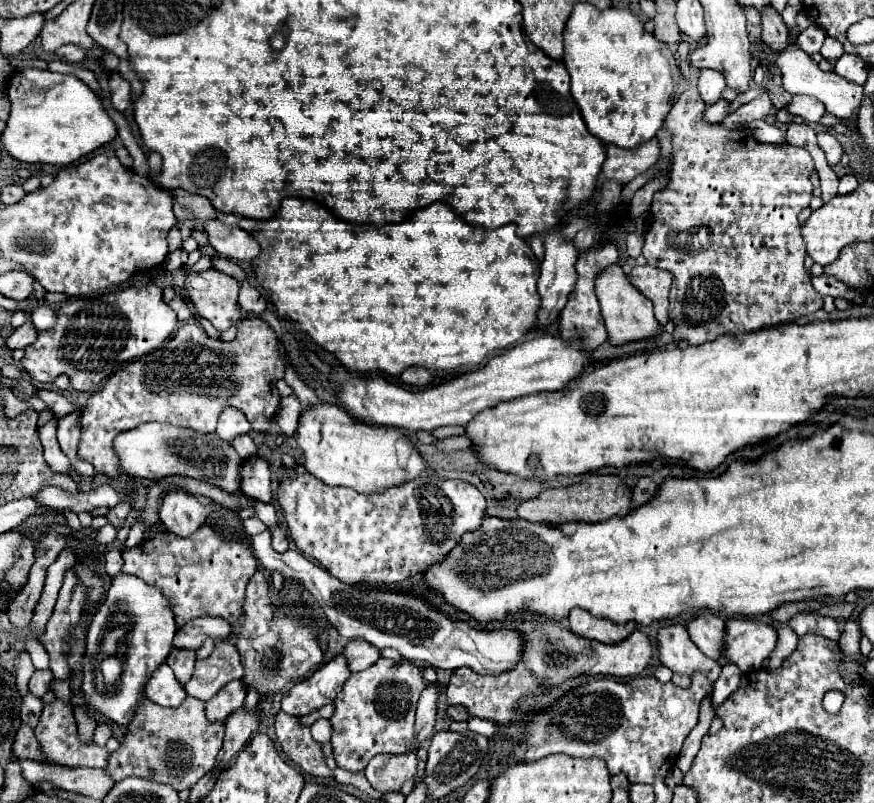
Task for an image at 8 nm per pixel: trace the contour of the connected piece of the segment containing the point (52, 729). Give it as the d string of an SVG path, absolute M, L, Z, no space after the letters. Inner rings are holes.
M56 698L50 704L44 704L44 710L40 714L38 726L34 728L36 740L42 748L44 760L48 764L56 764L56 766L68 766L68 768L76 768L79 766L90 768L104 768L108 766L108 756L110 752L106 750L106 746L98 746L94 742L82 742L78 738L78 728L76 728L76 718L74 718L74 708L70 704L64 704L60 698Z

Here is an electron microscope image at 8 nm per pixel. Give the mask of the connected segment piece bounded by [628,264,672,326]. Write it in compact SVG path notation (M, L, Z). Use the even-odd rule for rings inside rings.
M634 266L628 274L628 280L634 284L634 288L640 290L648 300L654 304L656 320L664 326L668 322L668 292L672 284L672 274L666 270L656 270L656 266Z

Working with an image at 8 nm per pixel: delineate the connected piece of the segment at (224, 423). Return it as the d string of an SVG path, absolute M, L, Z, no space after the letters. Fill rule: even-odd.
M226 408L220 418L218 418L218 428L216 428L216 434L222 438L222 440L228 440L232 442L236 436L242 436L242 434L248 434L252 428L250 428L250 422L244 418L244 414L236 408Z

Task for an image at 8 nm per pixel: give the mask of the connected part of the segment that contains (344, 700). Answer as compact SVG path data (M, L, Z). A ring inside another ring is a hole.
M380 658L374 666L356 672L344 684L344 690L334 700L332 722L332 754L340 768L356 774L364 772L366 764L374 754L406 754L420 748L414 728L416 702L424 690L424 678L420 688L420 670L410 660L402 658L400 662Z

